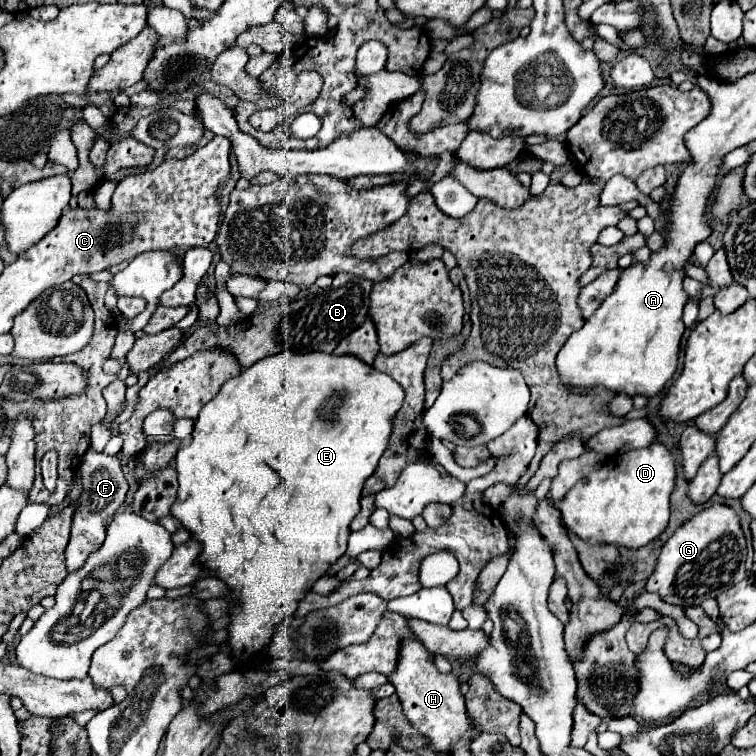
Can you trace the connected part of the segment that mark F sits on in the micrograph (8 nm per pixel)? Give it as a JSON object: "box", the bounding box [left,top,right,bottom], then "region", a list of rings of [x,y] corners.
{"box":[66,450,128,570],"region":[[[88,450],[82,460],[80,460],[80,472],[82,472],[82,500],[74,510],[72,518],[72,532],[70,532],[70,542],[66,546],[66,566],[68,570],[80,568],[84,560],[88,558],[88,552],[96,550],[106,536],[106,524],[108,520],[118,512],[118,508],[126,500],[128,492],[128,482],[122,472],[122,464],[118,456],[108,456],[104,452],[92,452]]]}

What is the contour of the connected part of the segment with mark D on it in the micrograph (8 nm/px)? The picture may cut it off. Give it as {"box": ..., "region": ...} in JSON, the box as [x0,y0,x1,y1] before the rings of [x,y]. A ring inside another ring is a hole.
{"box":[558,442,676,548],"region":[[[654,442],[648,448],[612,456],[598,472],[580,480],[564,500],[558,502],[562,520],[574,534],[596,544],[620,544],[640,548],[658,538],[670,518],[670,496],[676,488],[676,458],[670,448]]]}

